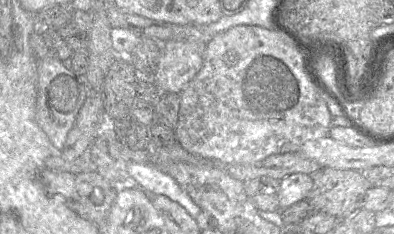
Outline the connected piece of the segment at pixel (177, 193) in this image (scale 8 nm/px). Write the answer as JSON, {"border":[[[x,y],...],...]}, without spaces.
{"border":[[[129,162],[128,172],[138,187],[149,195],[165,195],[180,205],[185,205],[184,201],[189,200],[193,206],[197,206],[173,177],[153,164]]]}

